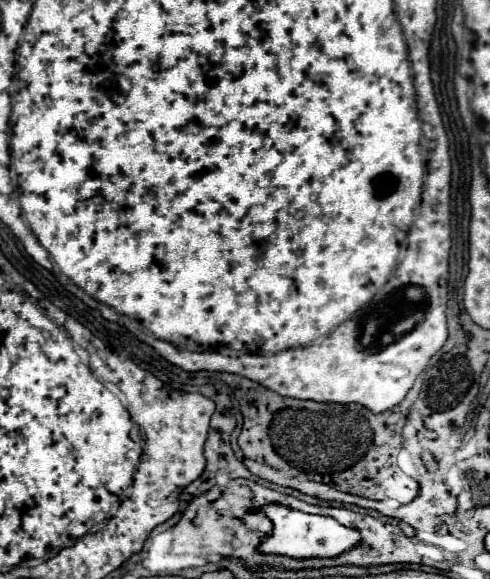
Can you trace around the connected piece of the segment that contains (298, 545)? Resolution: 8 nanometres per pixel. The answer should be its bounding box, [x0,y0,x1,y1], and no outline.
[257,504,361,560]

